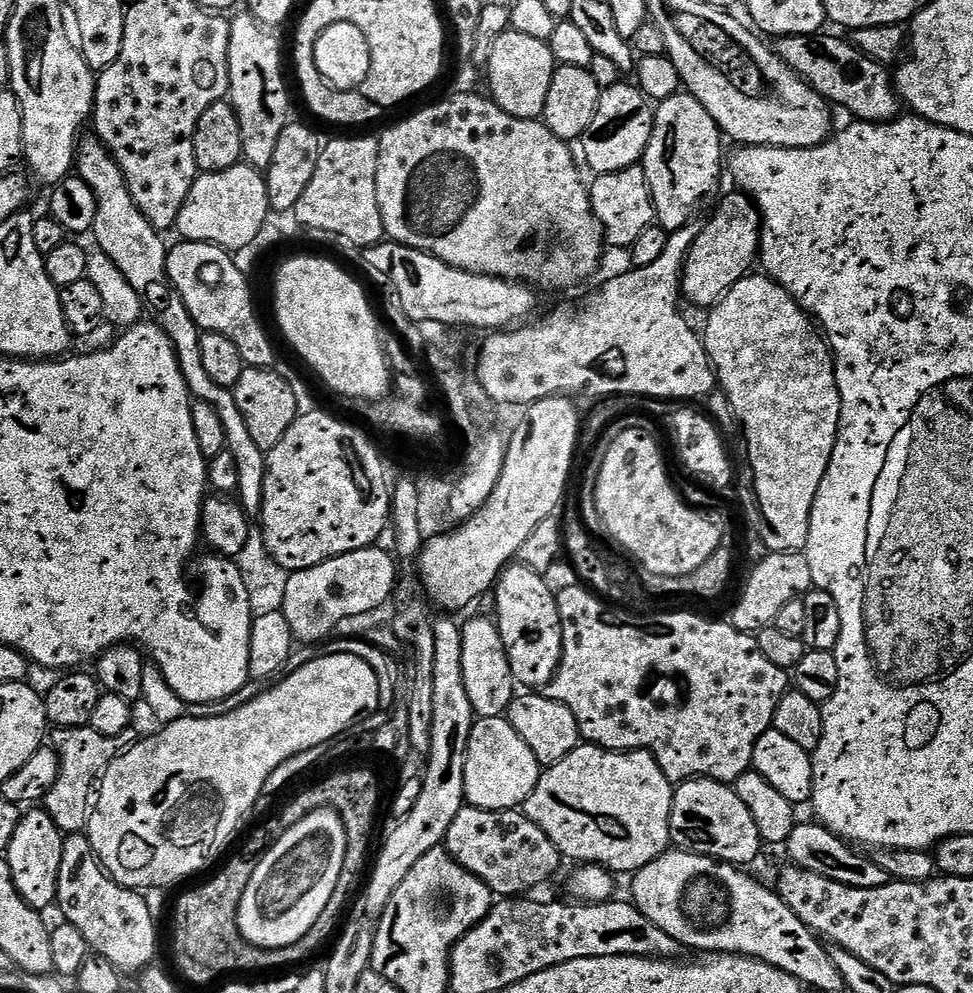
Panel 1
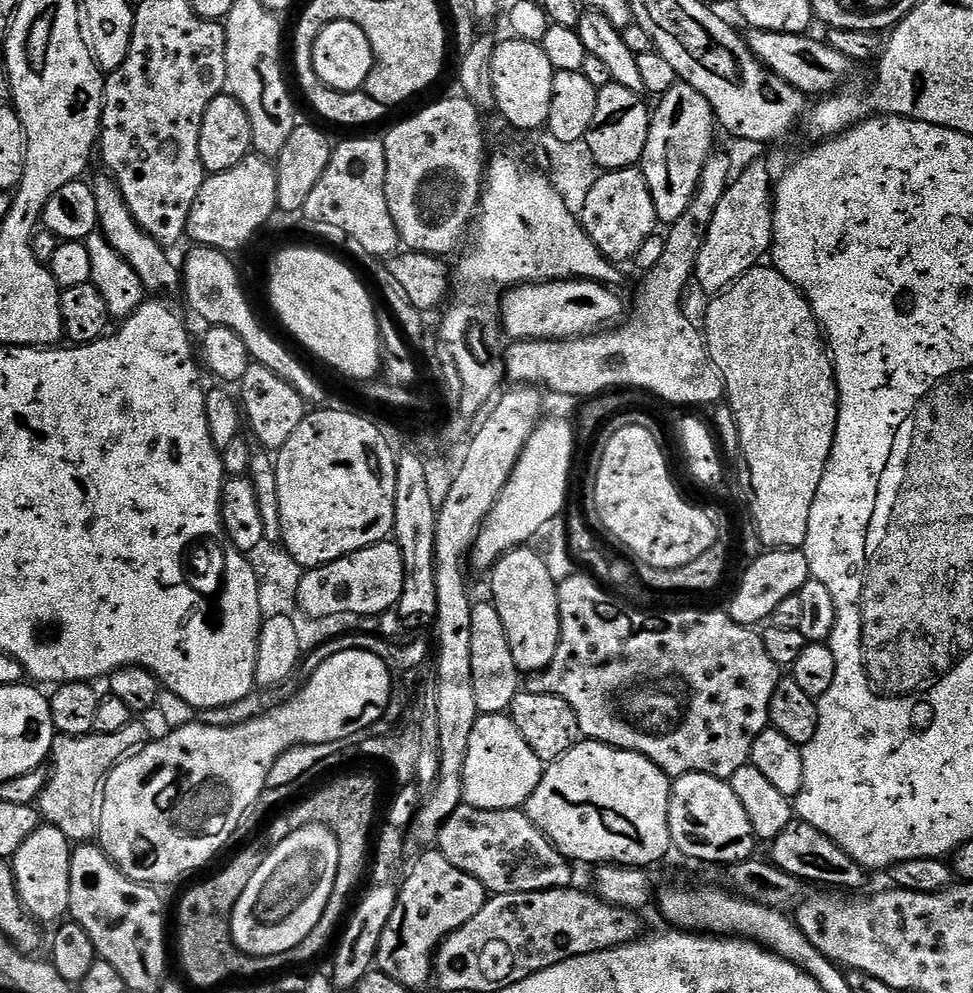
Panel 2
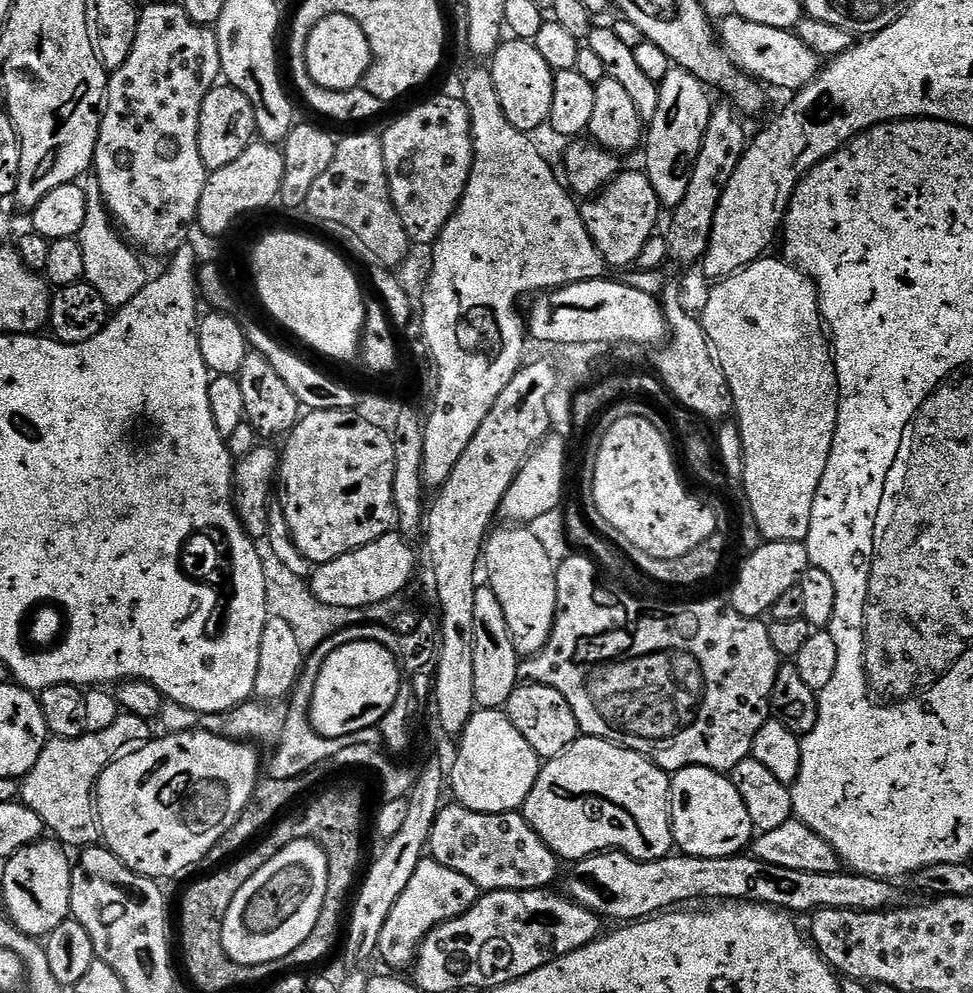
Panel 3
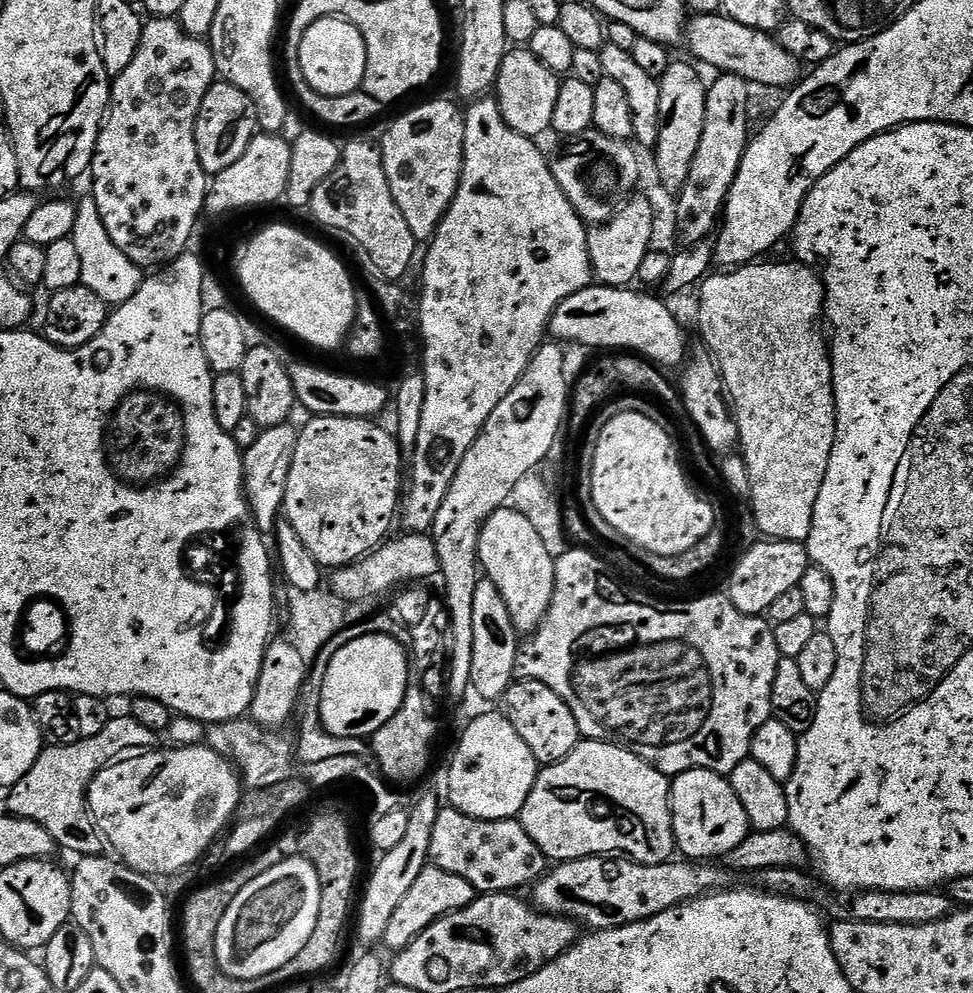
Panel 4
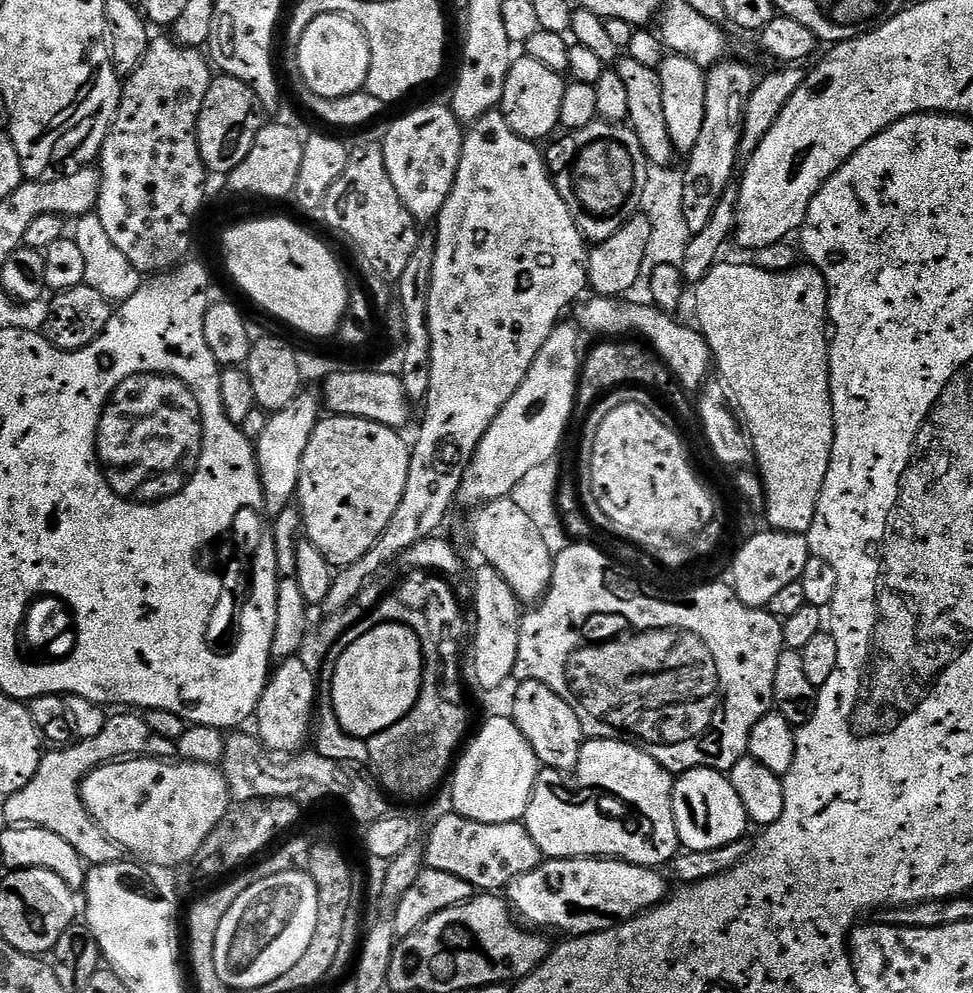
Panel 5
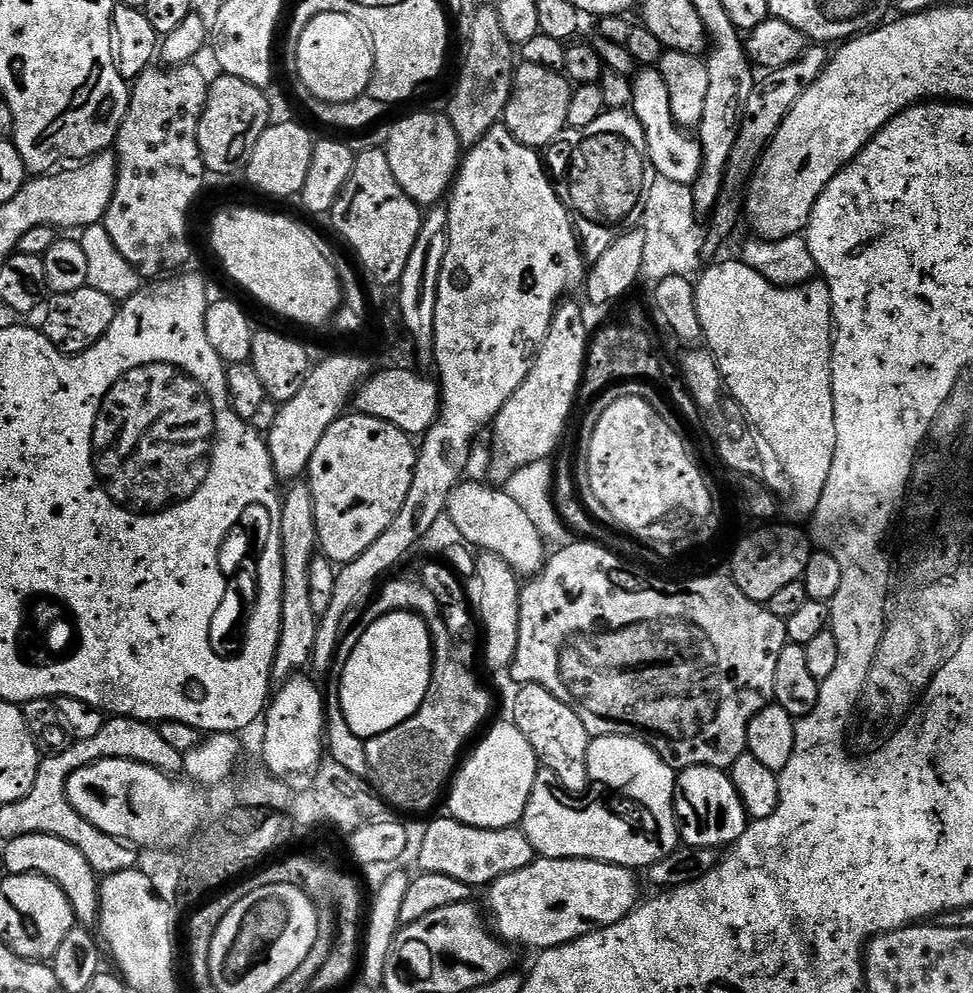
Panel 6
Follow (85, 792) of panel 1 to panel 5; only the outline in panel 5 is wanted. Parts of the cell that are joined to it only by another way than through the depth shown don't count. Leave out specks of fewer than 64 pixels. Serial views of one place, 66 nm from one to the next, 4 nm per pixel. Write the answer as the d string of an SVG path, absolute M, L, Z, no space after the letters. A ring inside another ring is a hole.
M120 710L109 715L106 726L102 726L94 738L76 740L67 746L56 746L45 751L40 757L38 770L34 770L34 778L22 786L14 794L3 797L4 824L23 826L33 824L35 828L51 830L59 834L65 842L70 842L74 850L78 850L85 865L114 864L121 859L122 852L117 845L88 815L84 799L80 797L80 786L95 768L103 764L119 762L125 758L151 758L168 760L177 755L177 741L162 738L162 734L154 734L150 726L146 726L143 715L132 710Z

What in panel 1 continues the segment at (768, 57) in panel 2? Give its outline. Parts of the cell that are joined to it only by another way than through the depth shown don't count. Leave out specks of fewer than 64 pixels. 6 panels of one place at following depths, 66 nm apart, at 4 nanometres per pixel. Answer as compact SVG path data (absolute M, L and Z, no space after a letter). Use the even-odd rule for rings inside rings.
M824 35L782 36L775 41L774 48L780 59L807 84L811 84L812 89L829 105L841 104L860 122L891 122L897 119L902 104L889 69L859 52L847 39Z

